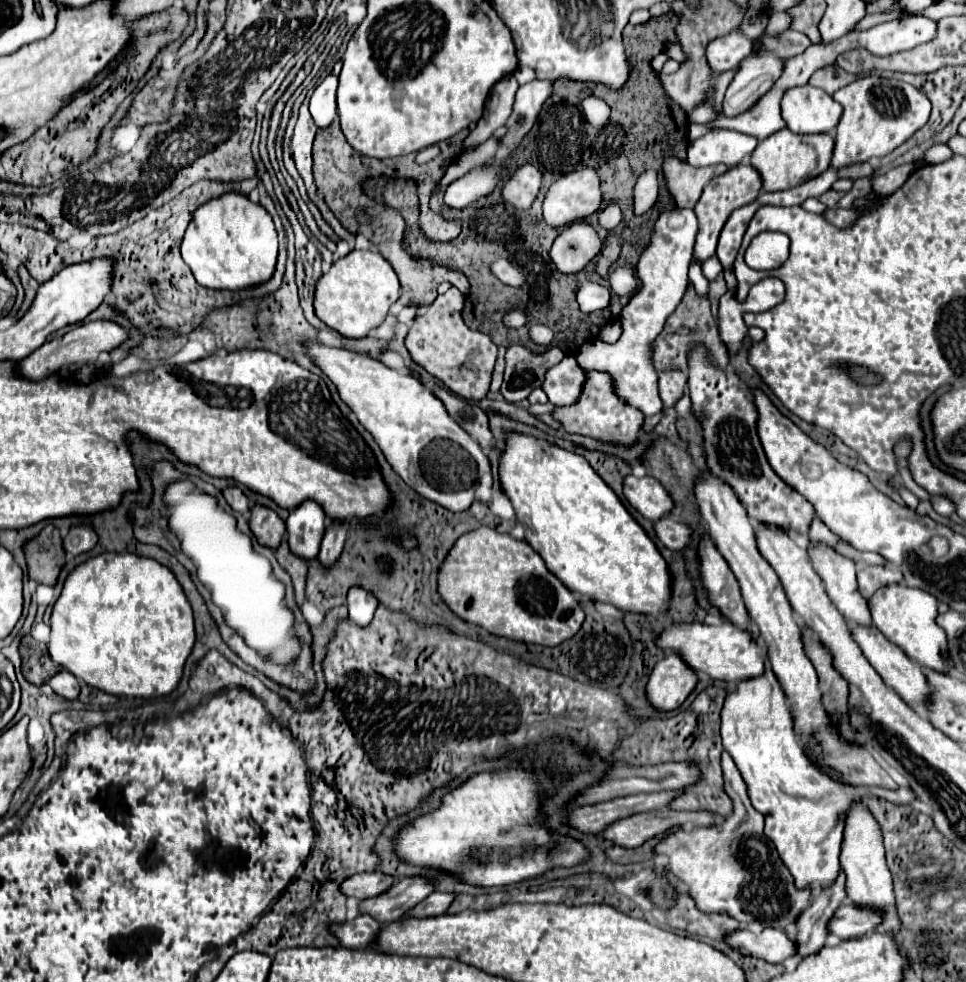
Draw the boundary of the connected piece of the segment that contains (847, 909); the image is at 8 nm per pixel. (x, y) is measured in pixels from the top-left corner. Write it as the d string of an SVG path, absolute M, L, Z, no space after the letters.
M842 905L834 917L830 919L830 933L840 939L856 939L872 933L878 927L878 913L870 913L870 909L854 909L854 905Z

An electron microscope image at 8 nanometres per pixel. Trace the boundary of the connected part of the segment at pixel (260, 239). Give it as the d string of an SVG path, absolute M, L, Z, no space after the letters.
M230 191L194 211L182 241L182 257L196 281L210 289L244 289L272 277L278 257L278 237L270 213L246 195Z

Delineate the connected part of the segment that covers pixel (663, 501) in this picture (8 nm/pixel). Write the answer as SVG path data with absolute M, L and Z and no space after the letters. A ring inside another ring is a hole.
M626 475L622 481L622 491L628 503L646 519L658 521L672 509L672 499L666 495L664 487L650 475L644 477L634 477ZM646 483L646 485L642 485Z

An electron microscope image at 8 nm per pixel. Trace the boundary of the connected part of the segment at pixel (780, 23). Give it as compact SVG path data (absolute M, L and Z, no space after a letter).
M774 13L770 15L770 21L768 21L768 29L766 31L782 31L782 29L788 29L792 23L792 17L788 13Z

